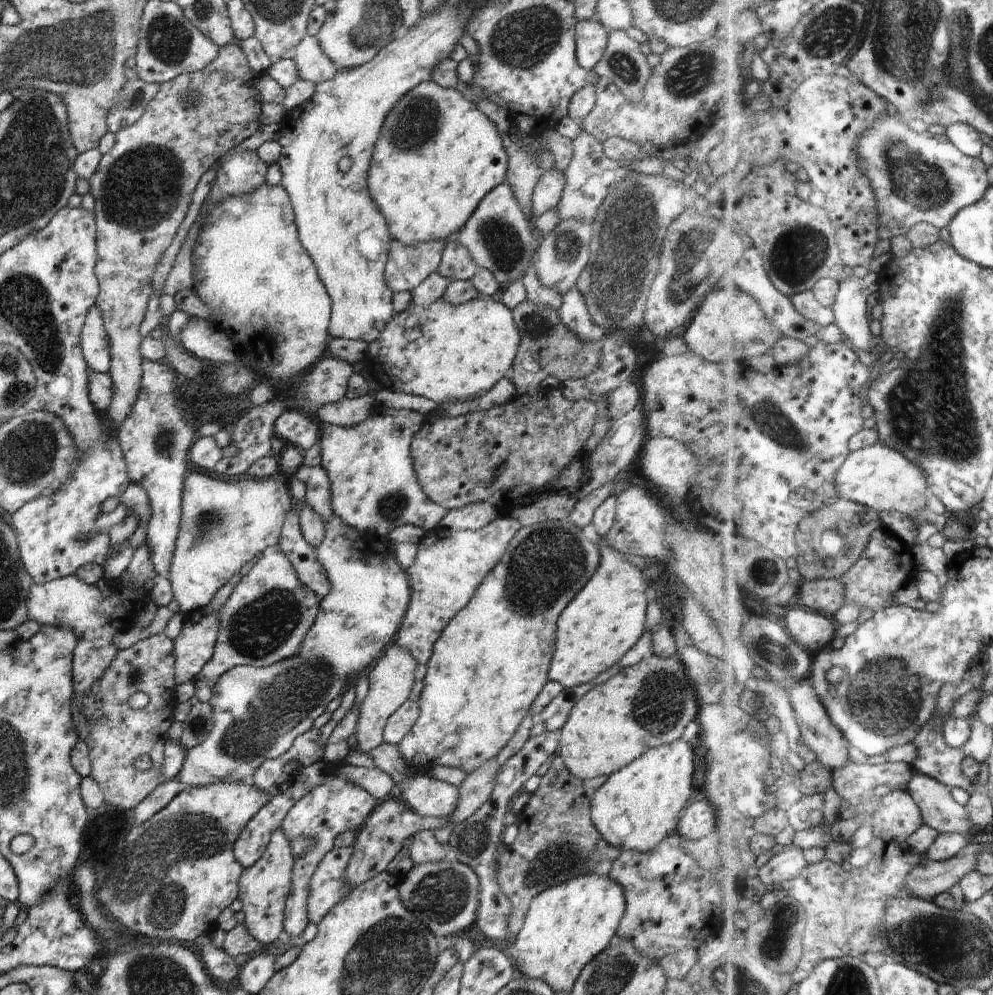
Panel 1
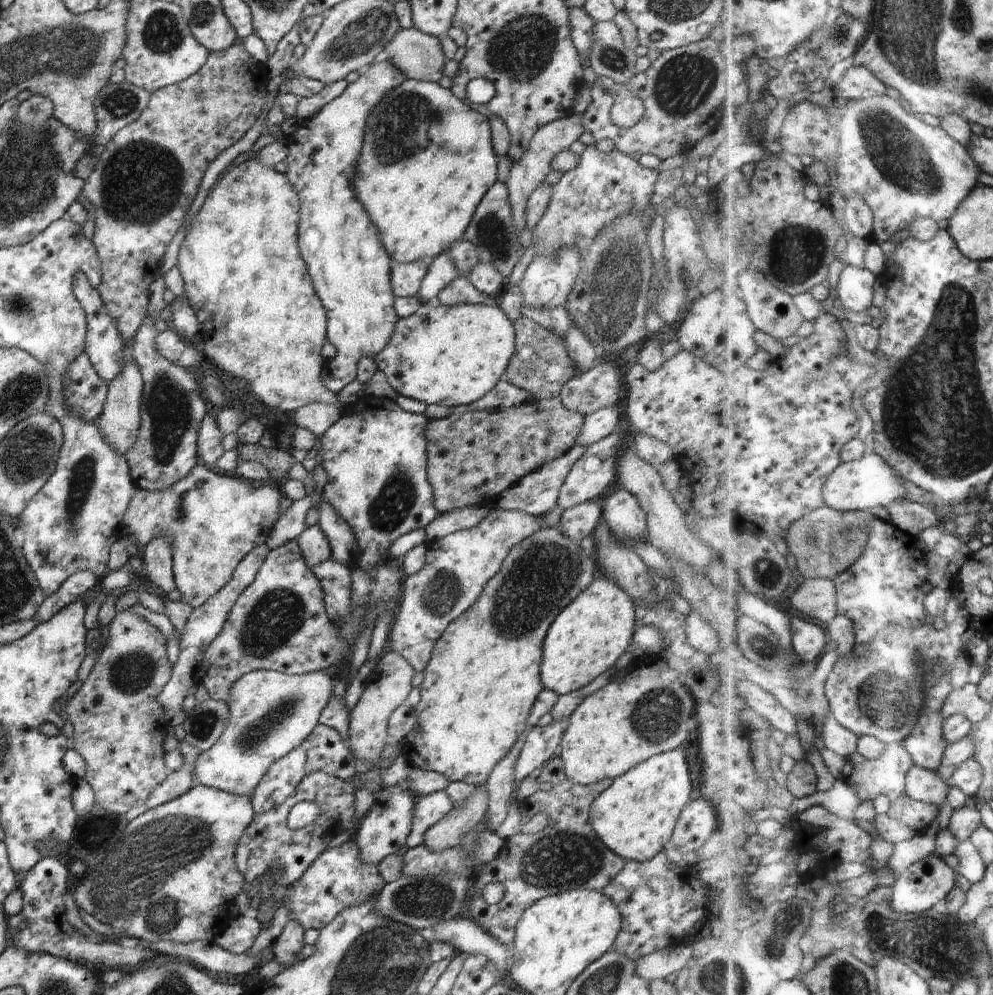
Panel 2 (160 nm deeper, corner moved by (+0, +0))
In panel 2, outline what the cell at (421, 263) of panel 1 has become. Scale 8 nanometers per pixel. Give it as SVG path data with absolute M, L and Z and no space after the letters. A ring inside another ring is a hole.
M424 256L414 262L392 261L390 270L390 288L394 296L417 297L422 280L435 258Z

